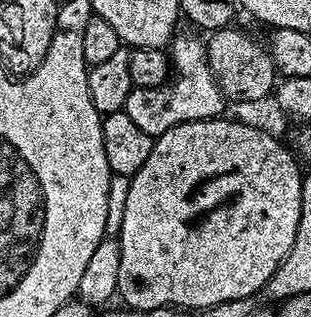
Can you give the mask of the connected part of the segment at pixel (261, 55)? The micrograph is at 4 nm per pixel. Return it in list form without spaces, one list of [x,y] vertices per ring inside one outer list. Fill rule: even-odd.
[[[235,27],[215,29],[205,38],[208,67],[220,87],[223,97],[234,101],[262,101],[276,89],[276,70],[269,48],[253,41]]]

